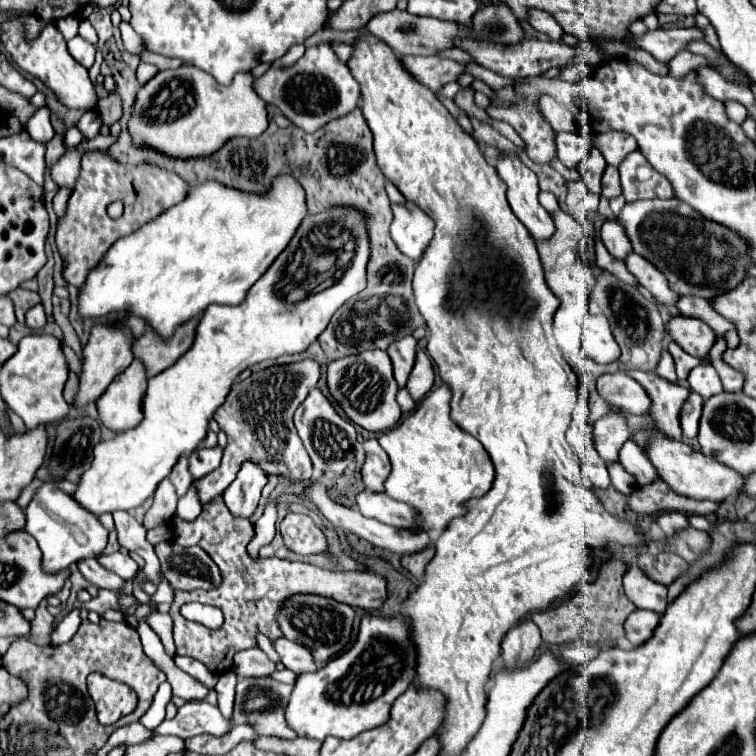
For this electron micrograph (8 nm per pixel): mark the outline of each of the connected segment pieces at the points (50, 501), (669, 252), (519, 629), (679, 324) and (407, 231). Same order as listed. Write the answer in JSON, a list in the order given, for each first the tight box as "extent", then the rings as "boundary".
[{"extent":[25,480,109,570],"boundary":[[[45,480],[43,486],[37,488],[35,496],[25,508],[25,514],[25,530],[37,540],[43,552],[43,566],[47,566],[47,570],[63,570],[85,558],[95,558],[107,546],[109,530],[93,512],[83,508],[71,494],[63,492],[55,480]]]},{"extent":[617,198,751,300],"boundary":[[[677,198],[625,204],[617,220],[625,228],[633,250],[663,272],[671,288],[681,296],[711,300],[713,296],[735,288],[735,284],[745,278],[745,268],[751,264],[747,258],[747,244],[737,234],[695,214],[695,210]]]},{"extent":[501,620,541,668],"boundary":[[[523,620],[505,634],[501,642],[501,650],[503,650],[501,658],[507,668],[523,666],[527,660],[533,658],[539,644],[541,644],[539,628],[531,620]]]},{"extent":[665,314,715,358],"boundary":[[[683,314],[673,316],[665,324],[665,330],[671,336],[671,340],[675,340],[687,354],[697,358],[705,358],[711,346],[715,344],[715,332],[699,318]]]},{"extent":[391,202,433,262],"boundary":[[[411,202],[393,204],[391,210],[393,210],[391,222],[393,242],[405,256],[419,262],[433,238],[433,220]]]}]

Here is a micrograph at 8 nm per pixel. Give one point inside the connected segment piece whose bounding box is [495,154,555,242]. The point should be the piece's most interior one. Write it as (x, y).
(522, 189)

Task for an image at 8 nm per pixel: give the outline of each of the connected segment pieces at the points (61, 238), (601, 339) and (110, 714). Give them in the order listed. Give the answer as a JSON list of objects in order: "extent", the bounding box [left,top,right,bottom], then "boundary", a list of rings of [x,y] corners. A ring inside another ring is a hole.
[{"extent":[57,150,187,288],"boundary":[[[91,150],[81,158],[81,176],[73,194],[69,196],[67,214],[57,228],[57,248],[67,260],[65,280],[77,288],[85,286],[87,274],[99,266],[105,252],[121,238],[139,230],[149,220],[157,218],[163,210],[181,202],[187,194],[187,182],[175,172],[151,164],[121,164],[105,154],[105,150]],[[123,200],[125,214],[119,220],[109,218],[107,206]]]},{"extent":[583,316,621,364],"boundary":[[[587,316],[583,324],[583,354],[597,364],[611,364],[621,350],[611,334],[605,316]]]},{"extent":[89,674,137,726],"boundary":[[[101,674],[89,676],[89,694],[97,706],[97,720],[107,726],[137,708],[137,694],[123,682]]]}]

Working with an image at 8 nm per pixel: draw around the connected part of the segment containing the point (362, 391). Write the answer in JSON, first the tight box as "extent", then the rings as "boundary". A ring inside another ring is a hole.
{"extent":[327,350,403,432],"boundary":[[[365,350],[357,356],[341,358],[327,366],[327,386],[331,396],[341,404],[349,420],[369,432],[387,432],[397,426],[403,412],[397,404],[397,382],[393,378],[391,360],[383,350]]]}

